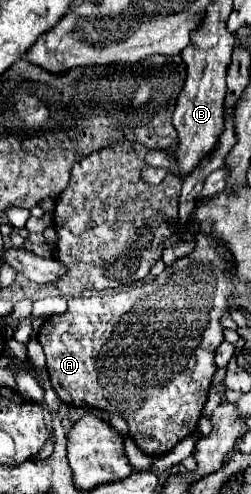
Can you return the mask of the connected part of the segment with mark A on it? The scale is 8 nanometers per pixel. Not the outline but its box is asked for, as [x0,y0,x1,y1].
[37,235,233,459]

